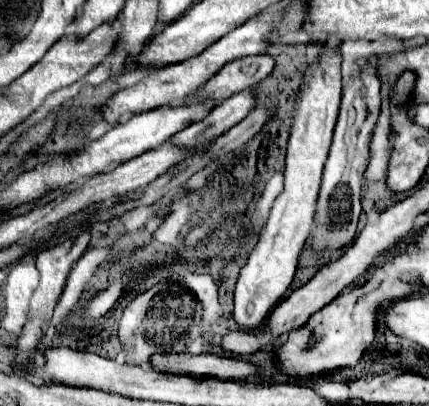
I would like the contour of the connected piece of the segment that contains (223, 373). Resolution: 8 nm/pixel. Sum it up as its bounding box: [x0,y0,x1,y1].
[150,353,256,379]

